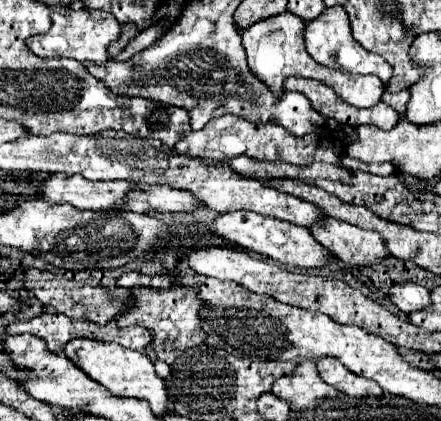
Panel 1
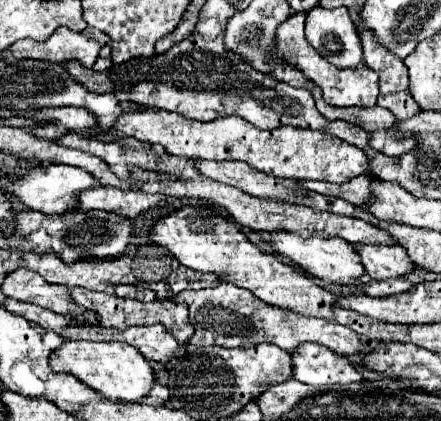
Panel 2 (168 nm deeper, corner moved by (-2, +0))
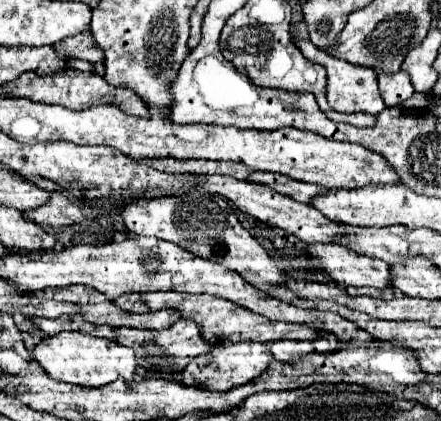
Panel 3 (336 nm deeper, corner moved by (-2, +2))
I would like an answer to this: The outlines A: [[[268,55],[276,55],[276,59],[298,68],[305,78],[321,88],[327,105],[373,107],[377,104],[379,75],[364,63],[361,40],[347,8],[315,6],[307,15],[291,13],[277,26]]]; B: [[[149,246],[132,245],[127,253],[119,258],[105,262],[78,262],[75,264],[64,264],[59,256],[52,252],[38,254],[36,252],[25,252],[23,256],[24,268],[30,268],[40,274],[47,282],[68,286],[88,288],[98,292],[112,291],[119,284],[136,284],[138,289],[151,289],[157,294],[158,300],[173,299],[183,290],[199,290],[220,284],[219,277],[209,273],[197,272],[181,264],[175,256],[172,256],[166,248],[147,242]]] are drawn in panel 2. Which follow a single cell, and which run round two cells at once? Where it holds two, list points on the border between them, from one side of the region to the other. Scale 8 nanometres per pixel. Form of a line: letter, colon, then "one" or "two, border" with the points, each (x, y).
A: two, border (306, 15), (303, 25), (306, 40), (325, 59), (341, 68), (357, 67), (364, 63)
B: one

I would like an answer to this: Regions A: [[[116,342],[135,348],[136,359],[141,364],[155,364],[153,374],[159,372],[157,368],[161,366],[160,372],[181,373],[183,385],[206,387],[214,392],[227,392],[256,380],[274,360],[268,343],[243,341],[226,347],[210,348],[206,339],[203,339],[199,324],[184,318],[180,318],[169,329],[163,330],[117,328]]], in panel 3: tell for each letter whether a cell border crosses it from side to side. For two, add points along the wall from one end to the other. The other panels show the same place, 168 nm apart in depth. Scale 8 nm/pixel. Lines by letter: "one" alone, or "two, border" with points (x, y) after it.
A: two, border (211, 348), (207, 353), (196, 355), (186, 365), (182, 373)

